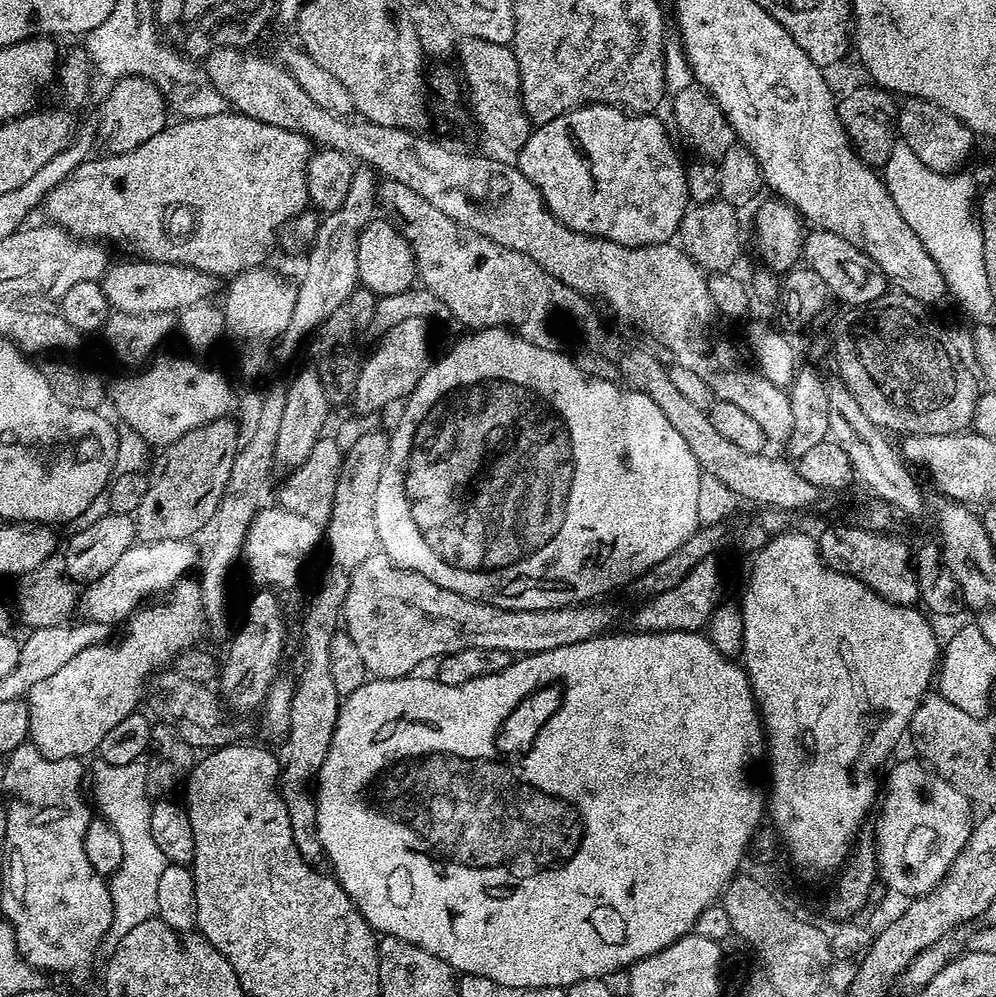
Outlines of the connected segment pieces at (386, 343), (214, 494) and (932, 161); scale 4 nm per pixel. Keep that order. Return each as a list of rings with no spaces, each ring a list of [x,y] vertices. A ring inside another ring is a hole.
[[[410,318],[407,322],[398,322],[390,331],[383,333],[376,344],[376,349],[364,360],[360,373],[356,376],[356,389],[352,392],[355,410],[360,414],[376,412],[387,404],[403,401],[412,387],[422,378],[428,368],[428,328],[429,321],[423,318]]]
[[[221,418],[199,424],[172,444],[163,445],[151,461],[146,494],[142,506],[134,513],[137,537],[153,544],[159,540],[191,541],[195,532],[196,535],[203,533],[226,490],[237,444],[235,422],[232,418]]]
[[[909,96],[903,103],[896,113],[896,130],[902,144],[909,148],[907,151],[935,172],[952,174],[963,169],[960,167],[967,162],[972,152],[974,133],[961,120],[954,118],[954,114],[942,110],[942,106],[926,98]]]

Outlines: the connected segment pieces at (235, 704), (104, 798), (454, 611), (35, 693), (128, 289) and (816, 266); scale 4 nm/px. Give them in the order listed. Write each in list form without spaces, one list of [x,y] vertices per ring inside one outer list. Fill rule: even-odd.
[[[256,590],[248,604],[244,625],[228,644],[224,664],[219,665],[218,695],[225,709],[244,716],[263,705],[272,684],[281,675],[280,663],[284,660],[284,608],[276,601],[272,590]]]
[[[137,762],[126,766],[110,766],[97,763],[96,773],[91,773],[90,788],[96,791],[96,804],[100,807],[99,815],[110,826],[118,830],[122,841],[122,866],[110,877],[112,890],[112,929],[107,934],[109,941],[115,942],[126,938],[134,926],[153,919],[158,906],[158,882],[166,863],[162,850],[150,834],[150,814],[153,797],[148,797],[150,789],[150,768],[147,763]]]
[[[377,554],[366,558],[366,562],[354,570],[354,578],[350,578],[342,628],[350,638],[354,638],[354,646],[358,646],[362,662],[366,662],[366,670],[375,679],[397,680],[413,675],[419,669],[416,667],[427,660],[436,662],[441,656],[462,650],[506,650],[513,654],[531,654],[592,640],[595,636],[605,635],[616,620],[615,606],[604,603],[608,602],[589,602],[554,610],[506,610],[454,594],[454,590],[442,590],[438,582],[430,582],[430,578],[422,578],[422,574],[399,568],[389,556]]]
[[[185,578],[176,584],[163,598],[157,599],[153,608],[141,607],[132,613],[127,621],[128,633],[121,638],[120,644],[109,642],[96,644],[93,648],[82,650],[82,654],[74,654],[58,674],[50,674],[43,682],[38,682],[34,690],[30,690],[26,703],[30,710],[30,730],[28,735],[31,743],[42,755],[51,760],[62,758],[87,757],[87,752],[95,753],[99,749],[102,738],[114,730],[127,716],[133,715],[144,696],[144,683],[151,681],[179,652],[192,648],[196,640],[204,636],[206,617],[202,606],[202,594],[199,583],[195,579]]]
[[[133,259],[134,262],[111,263],[101,276],[100,285],[109,307],[126,314],[177,313],[184,308],[205,303],[219,279],[208,272],[186,264],[154,263],[153,260]]]
[[[821,228],[809,231],[804,238],[802,260],[807,267],[822,274],[822,282],[826,282],[829,293],[835,299],[837,296],[842,303],[852,304],[848,306],[869,304],[889,295],[890,285],[882,266],[878,266],[874,258],[862,254],[862,250],[850,246],[846,238],[838,238],[838,234],[830,234]]]

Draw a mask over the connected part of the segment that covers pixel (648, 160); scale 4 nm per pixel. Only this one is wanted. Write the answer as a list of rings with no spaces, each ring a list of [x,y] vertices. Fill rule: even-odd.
[[[585,104],[579,108],[572,108],[569,112],[563,112],[558,118],[550,122],[533,127],[528,133],[526,142],[519,148],[515,157],[515,167],[519,168],[525,178],[540,191],[544,205],[548,207],[557,218],[568,228],[575,232],[581,232],[587,236],[600,236],[610,242],[618,242],[627,248],[641,248],[647,244],[667,244],[680,231],[680,223],[690,207],[688,194],[688,173],[686,164],[680,161],[664,124],[656,114],[633,114],[625,112],[623,108],[616,108],[612,104]]]

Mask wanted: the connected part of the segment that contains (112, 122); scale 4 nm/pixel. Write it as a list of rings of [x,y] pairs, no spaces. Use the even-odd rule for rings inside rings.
[[[124,76],[111,85],[108,97],[98,114],[99,143],[105,144],[107,151],[112,154],[133,152],[142,142],[150,142],[154,134],[158,134],[166,127],[170,116],[170,109],[165,103],[160,87],[145,76]],[[165,119],[165,120],[164,120]]]

